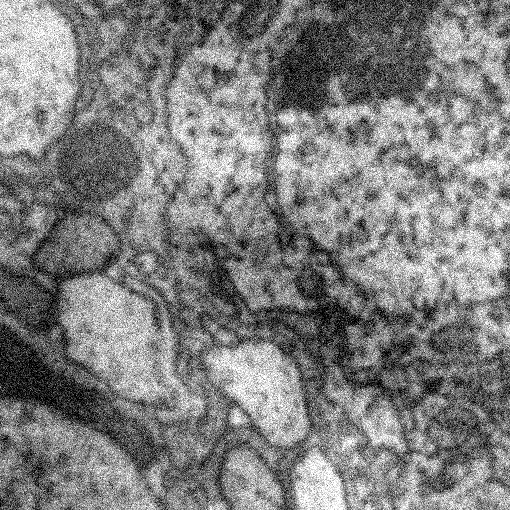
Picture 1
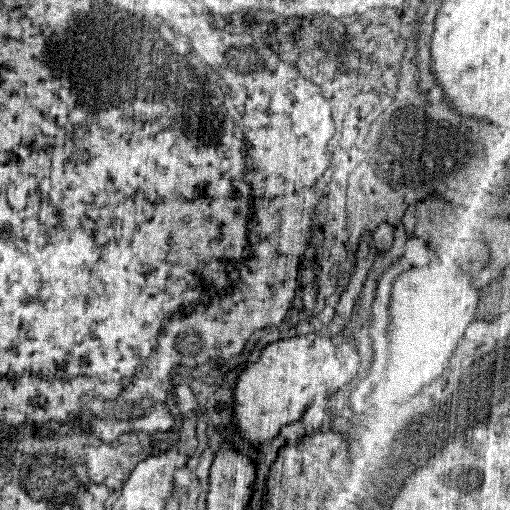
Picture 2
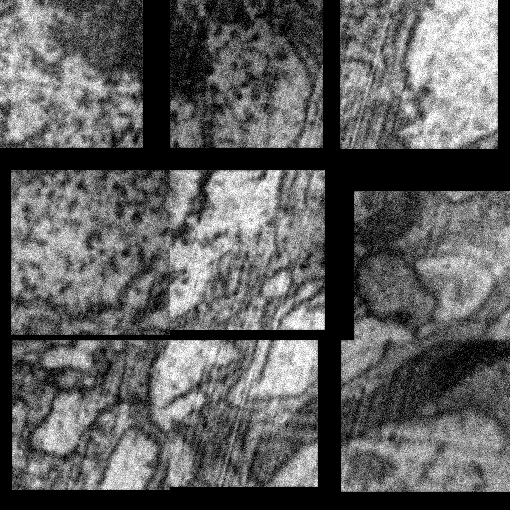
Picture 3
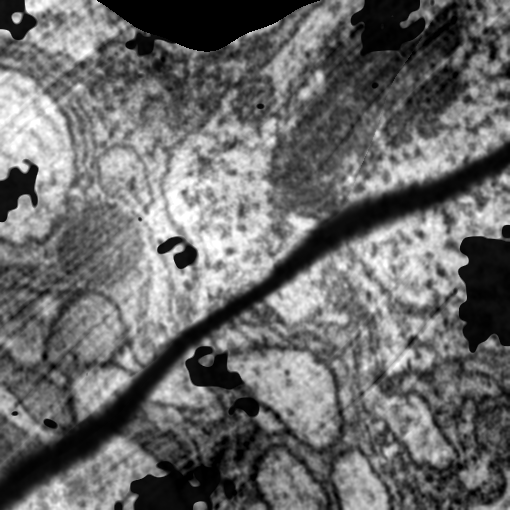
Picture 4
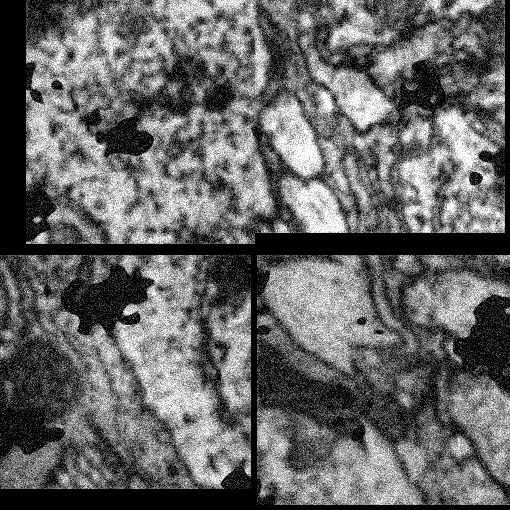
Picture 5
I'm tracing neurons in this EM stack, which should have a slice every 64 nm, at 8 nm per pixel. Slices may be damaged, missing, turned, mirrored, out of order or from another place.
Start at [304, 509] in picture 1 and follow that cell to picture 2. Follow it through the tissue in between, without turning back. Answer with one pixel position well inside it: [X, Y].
[233, 479]

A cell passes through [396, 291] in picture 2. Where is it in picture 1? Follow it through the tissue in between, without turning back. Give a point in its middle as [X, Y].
[112, 332]

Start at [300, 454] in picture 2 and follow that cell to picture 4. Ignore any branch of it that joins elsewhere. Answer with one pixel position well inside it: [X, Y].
[301, 507]

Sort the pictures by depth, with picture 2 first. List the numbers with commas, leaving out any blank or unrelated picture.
2, 5, 3, 4, 1

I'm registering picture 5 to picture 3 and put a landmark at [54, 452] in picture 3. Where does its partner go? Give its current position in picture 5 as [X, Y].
[373, 123]

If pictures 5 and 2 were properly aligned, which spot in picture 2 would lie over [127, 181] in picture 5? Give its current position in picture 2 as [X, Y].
[119, 300]

